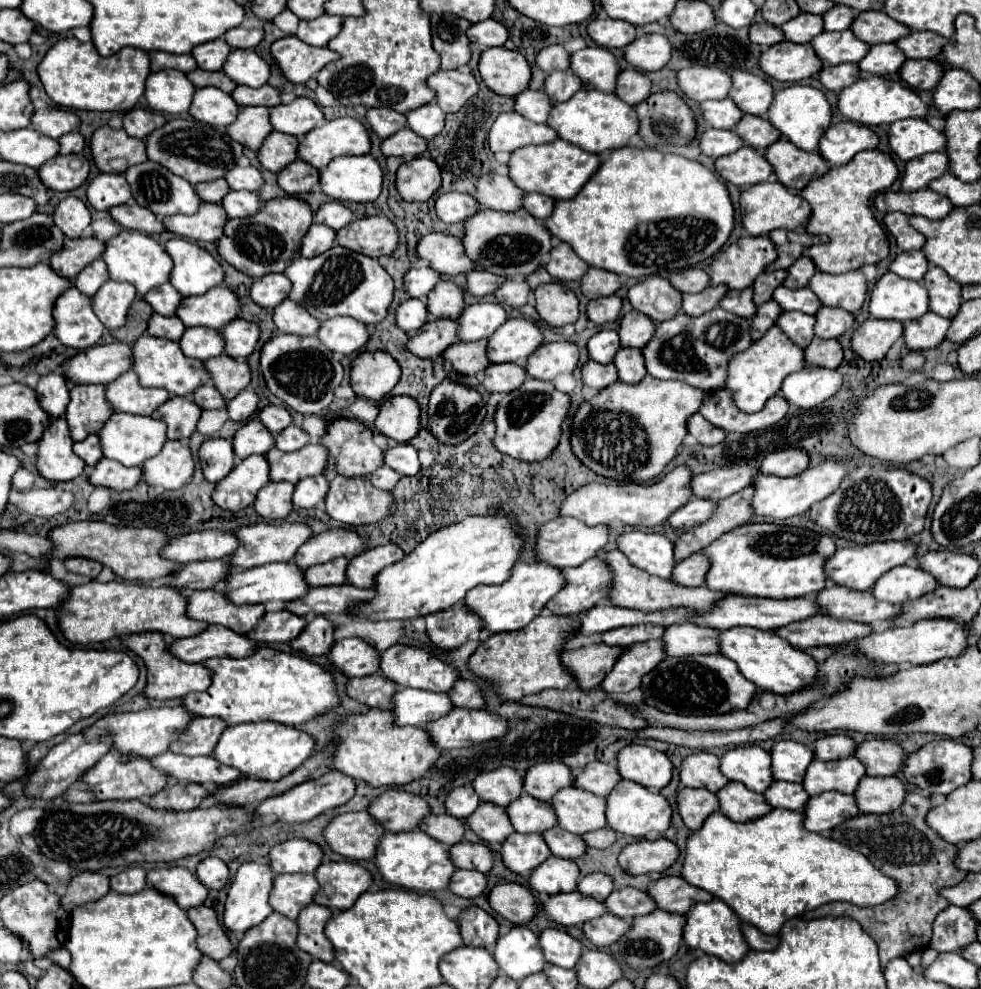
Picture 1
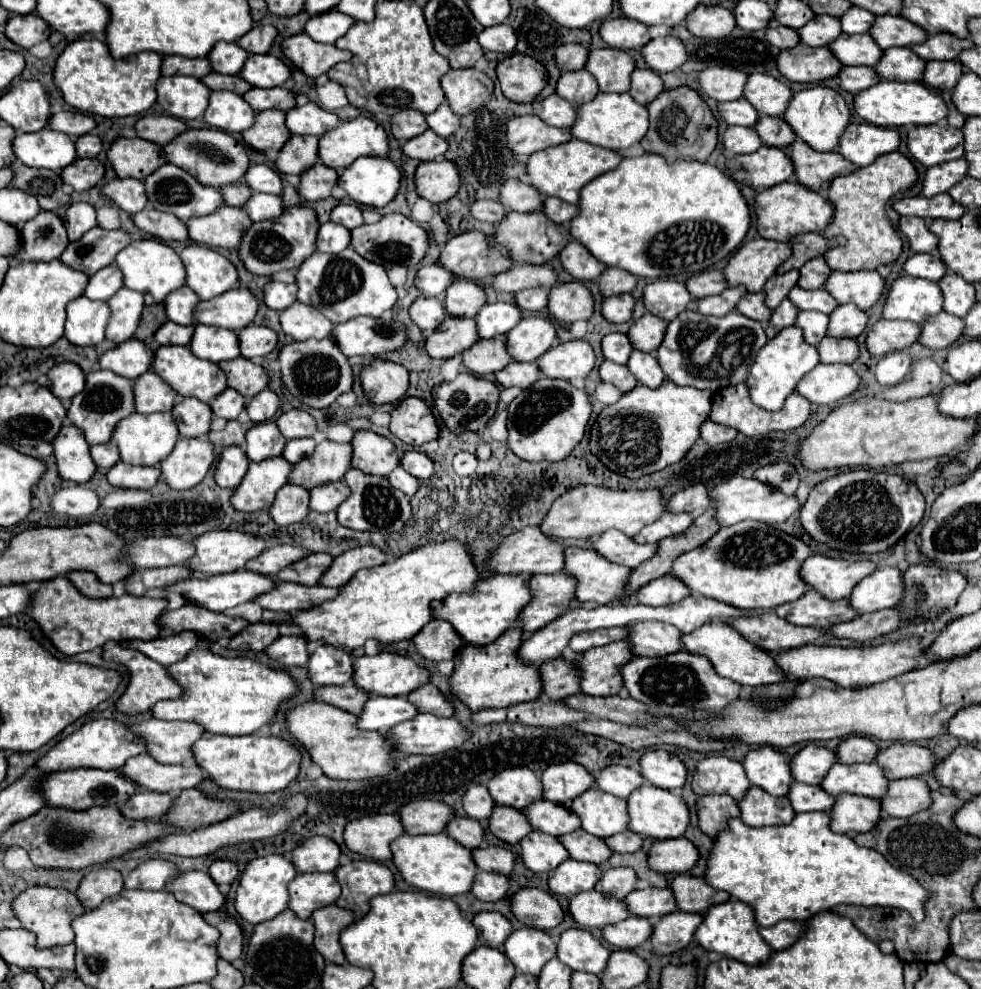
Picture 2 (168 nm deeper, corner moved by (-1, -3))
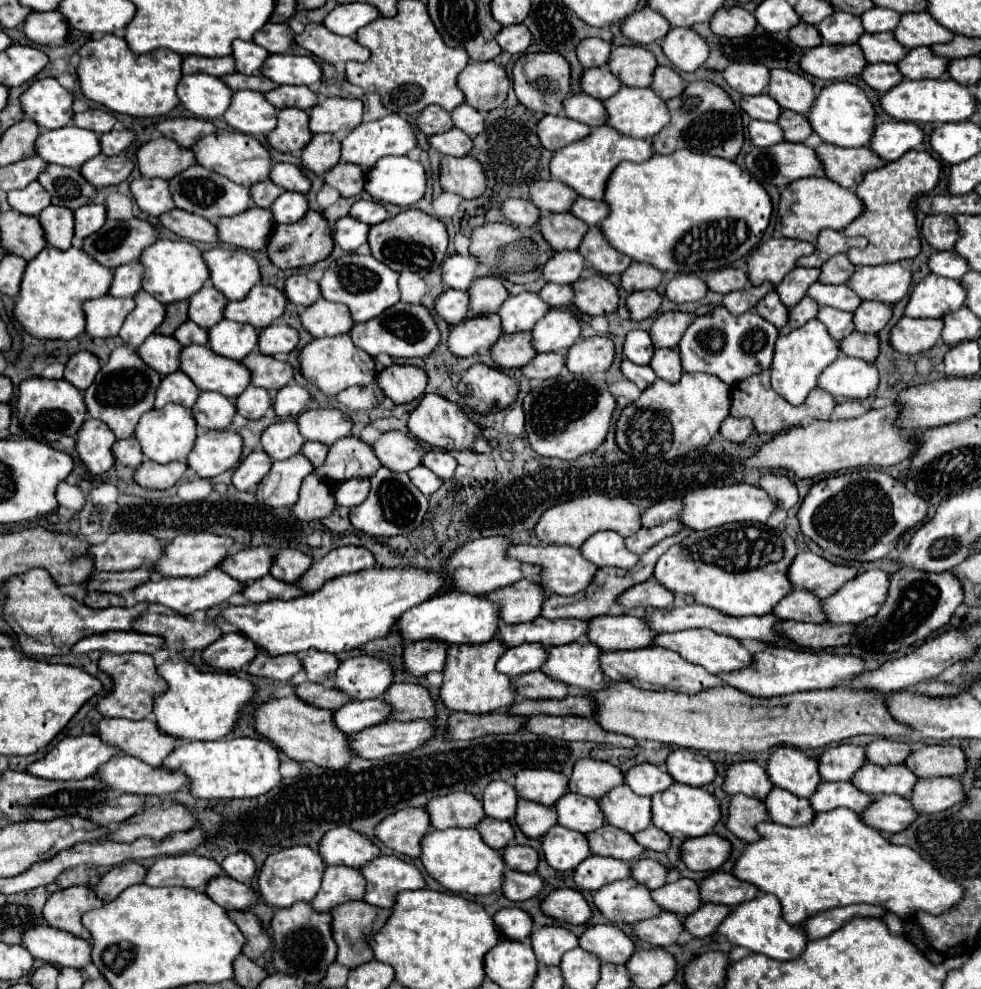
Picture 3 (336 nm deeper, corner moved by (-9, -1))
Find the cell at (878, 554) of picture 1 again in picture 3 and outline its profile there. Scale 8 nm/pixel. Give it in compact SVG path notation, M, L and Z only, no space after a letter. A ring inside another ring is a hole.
M805 551L805 553L797 553L791 567L787 569L787 577L791 579L793 587L807 589L819 599L827 599L843 583L855 577L855 567L833 565L819 555Z

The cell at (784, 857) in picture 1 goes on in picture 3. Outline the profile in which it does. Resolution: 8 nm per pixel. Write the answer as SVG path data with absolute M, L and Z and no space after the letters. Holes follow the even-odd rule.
M839 807L827 813L817 813L813 823L807 827L787 827L773 821L761 823L757 827L761 839L747 845L747 851L735 863L735 877L757 885L765 893L779 897L783 905L783 919L787 923L799 925L805 919L843 905L853 903L873 903L889 909L891 913L907 919L917 911L927 911L931 915L941 915L953 909L959 899L963 899L963 887L955 881L947 881L931 863L927 863L917 851L903 845L891 845L881 831L869 827L861 815L847 807Z

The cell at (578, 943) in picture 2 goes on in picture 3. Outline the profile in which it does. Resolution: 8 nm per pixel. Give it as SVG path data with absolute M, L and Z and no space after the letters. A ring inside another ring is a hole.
M593 925L581 937L579 945L585 951L599 955L605 963L627 963L635 951L635 943L617 925Z

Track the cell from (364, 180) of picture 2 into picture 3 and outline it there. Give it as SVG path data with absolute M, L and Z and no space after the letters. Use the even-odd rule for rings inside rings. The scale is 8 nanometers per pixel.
M383 157L365 175L365 191L383 203L409 207L415 205L427 189L423 165L409 157Z

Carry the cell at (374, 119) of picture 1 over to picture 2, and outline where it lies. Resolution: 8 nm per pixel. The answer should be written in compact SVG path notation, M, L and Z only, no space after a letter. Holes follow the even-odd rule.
M403 109L401 113L391 117L391 133L399 143L403 143L415 135L421 135L425 129L429 129L429 127L425 123L425 115L419 111Z

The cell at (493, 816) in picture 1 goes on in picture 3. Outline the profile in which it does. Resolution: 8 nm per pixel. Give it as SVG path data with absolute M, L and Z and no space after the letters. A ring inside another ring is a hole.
M519 799L515 825L531 839L541 839L551 827L557 825L555 807L545 807L533 801Z

